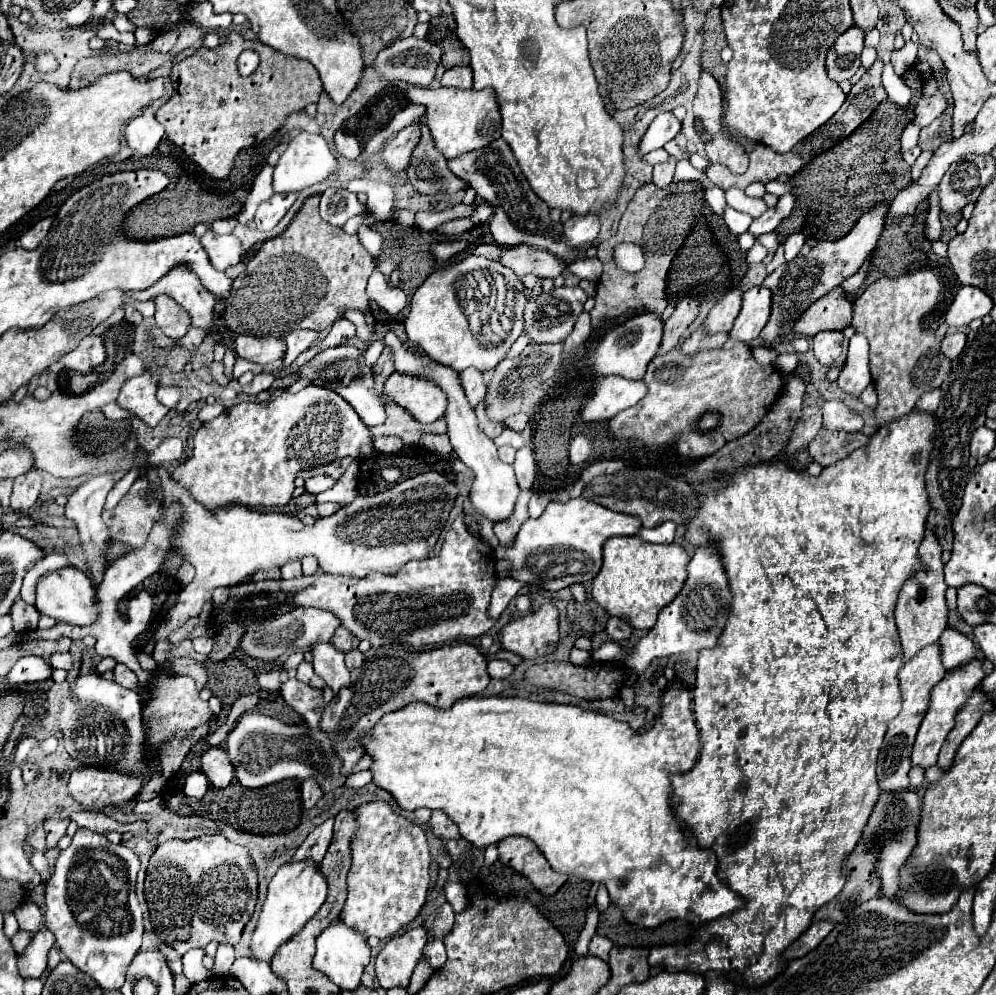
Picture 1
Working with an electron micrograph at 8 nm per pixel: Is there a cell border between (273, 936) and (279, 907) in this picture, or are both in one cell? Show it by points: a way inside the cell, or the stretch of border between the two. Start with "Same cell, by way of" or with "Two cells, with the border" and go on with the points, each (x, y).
Same cell, by way of (274, 922)

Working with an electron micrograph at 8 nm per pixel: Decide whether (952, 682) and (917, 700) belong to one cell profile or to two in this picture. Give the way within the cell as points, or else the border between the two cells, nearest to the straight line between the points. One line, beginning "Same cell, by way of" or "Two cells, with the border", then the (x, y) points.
Two cells, with the border (912, 755), (918, 728), (920, 728), (922, 718), (924, 718), (930, 703), (930, 692), (938, 682), (942, 681), (947, 670)

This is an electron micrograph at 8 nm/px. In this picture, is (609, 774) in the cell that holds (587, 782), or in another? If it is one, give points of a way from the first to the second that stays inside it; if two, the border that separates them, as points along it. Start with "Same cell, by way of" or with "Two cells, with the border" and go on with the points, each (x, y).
Same cell, by way of (599, 782)

